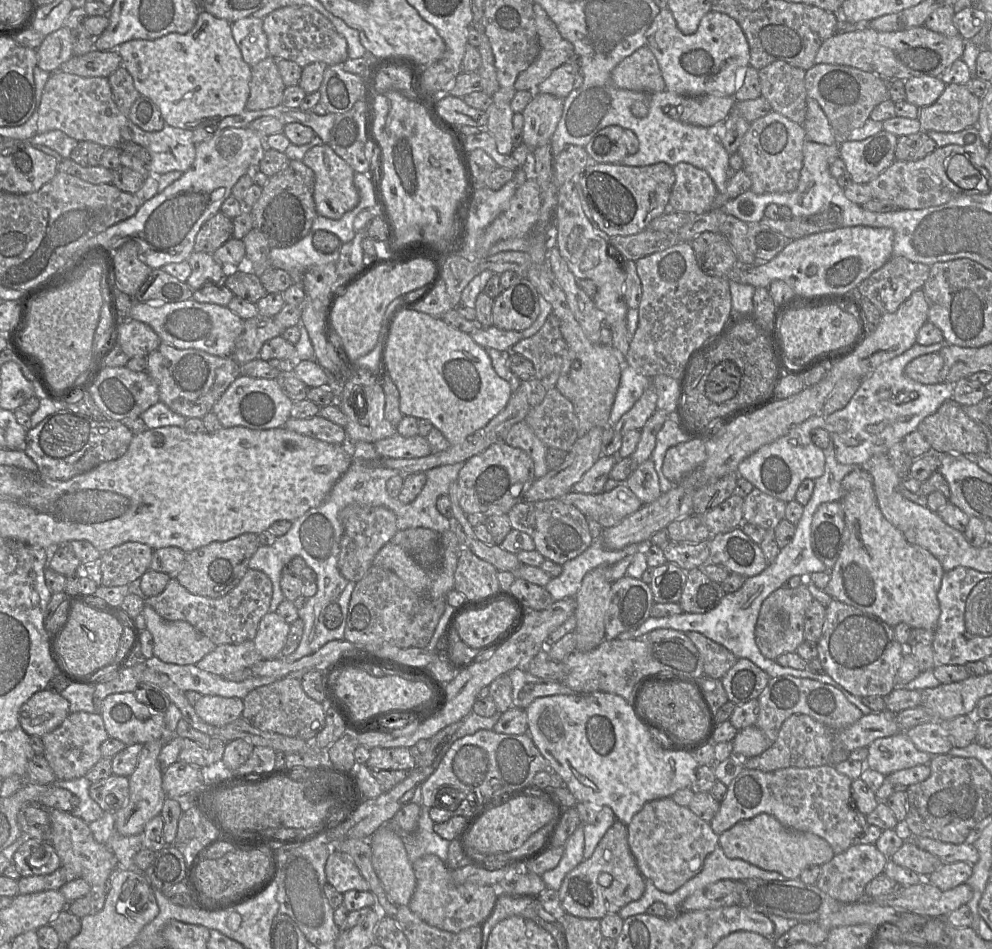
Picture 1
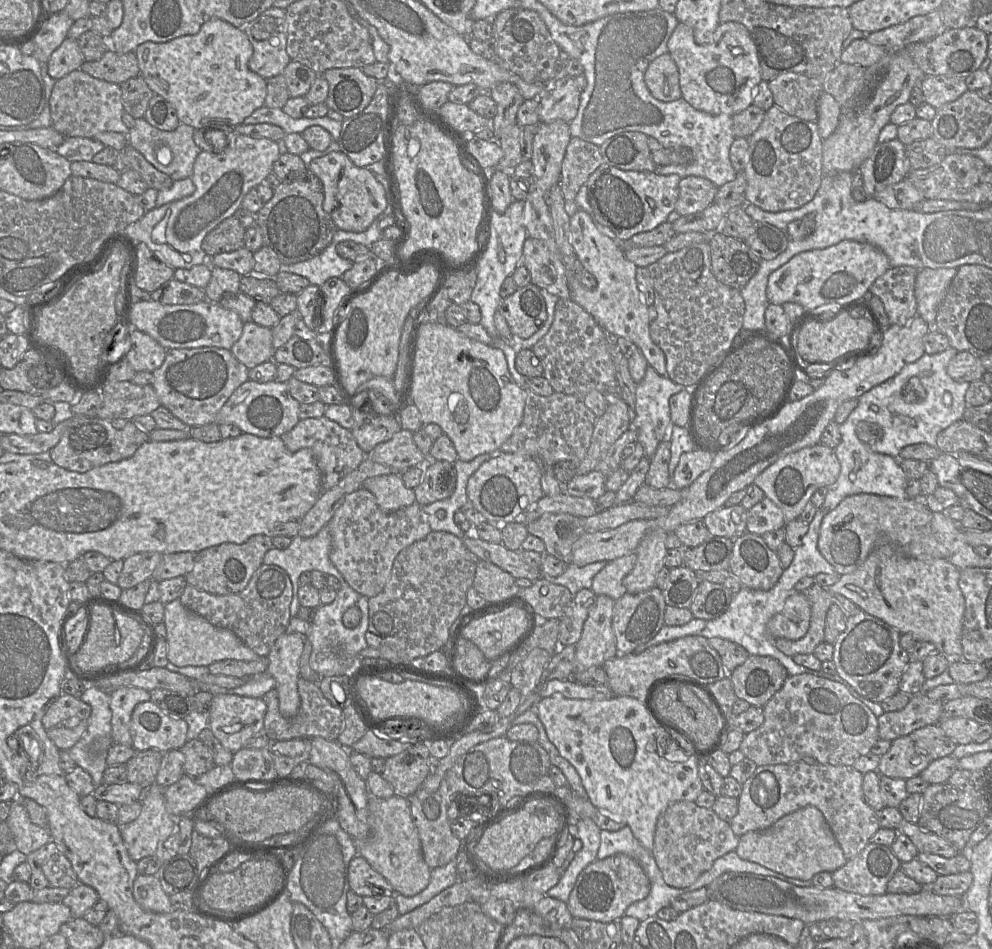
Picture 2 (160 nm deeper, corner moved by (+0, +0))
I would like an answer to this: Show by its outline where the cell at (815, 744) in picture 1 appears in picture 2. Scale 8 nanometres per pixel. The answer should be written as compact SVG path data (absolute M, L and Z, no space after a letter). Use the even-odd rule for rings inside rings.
M925 693L910 695L910 701L901 710L885 712L878 717L881 740L893 741L911 735L915 730L943 719L944 702L928 698Z

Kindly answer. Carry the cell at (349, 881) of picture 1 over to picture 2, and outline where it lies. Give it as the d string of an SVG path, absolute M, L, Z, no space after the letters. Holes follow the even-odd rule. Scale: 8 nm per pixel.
M359 854L350 861L347 877L350 891L361 897L392 897L395 892L389 882Z

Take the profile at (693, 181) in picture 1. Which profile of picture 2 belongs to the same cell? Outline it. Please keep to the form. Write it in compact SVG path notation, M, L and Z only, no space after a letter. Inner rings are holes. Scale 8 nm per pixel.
M686 176L679 181L679 194L674 211L687 216L703 211L714 202L718 187L706 178Z

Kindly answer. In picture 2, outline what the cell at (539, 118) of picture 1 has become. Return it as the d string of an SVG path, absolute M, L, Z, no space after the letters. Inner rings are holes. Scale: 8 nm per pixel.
M553 121L550 123L539 123L538 125L538 130L534 136L533 139L533 145L532 145L532 156L530 161L532 162L533 165L533 179L535 180L535 183L537 183L537 187L540 187L542 189L542 191L546 191L546 203L547 203L547 192L555 185L558 185L559 180L560 180L560 175L561 175L561 166L562 166L562 162L565 156L565 152L566 152L566 148L571 140L572 136L569 132L569 124L564 122L564 121Z

